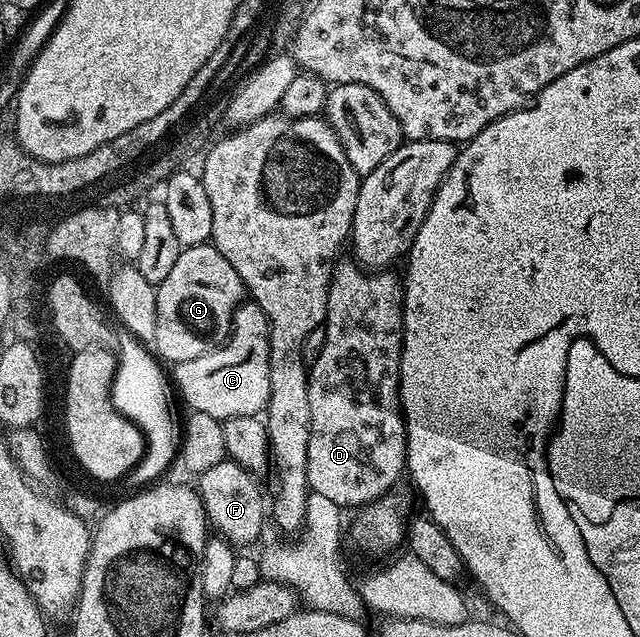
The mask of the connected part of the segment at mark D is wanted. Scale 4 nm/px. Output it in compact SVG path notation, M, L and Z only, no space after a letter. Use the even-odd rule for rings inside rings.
M338 261L333 267L329 295L327 296L327 312L325 313L325 339L323 352L308 367L309 383L307 384L307 400L311 404L311 440L307 440L307 480L309 489L330 499L342 508L360 508L369 505L377 498L382 498L398 485L397 482L406 473L405 468L405 418L401 415L401 329L405 315L405 292L403 282L393 272L370 272L362 268L356 261Z

